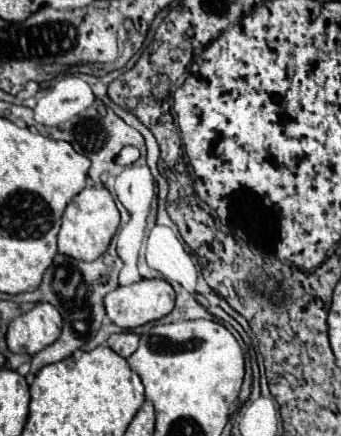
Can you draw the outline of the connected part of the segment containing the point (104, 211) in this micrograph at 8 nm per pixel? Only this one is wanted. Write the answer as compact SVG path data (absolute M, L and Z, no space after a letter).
M86 186L68 202L62 214L62 228L58 234L58 252L82 262L96 260L98 256L106 252L118 224L120 224L120 214L112 194L104 186Z

